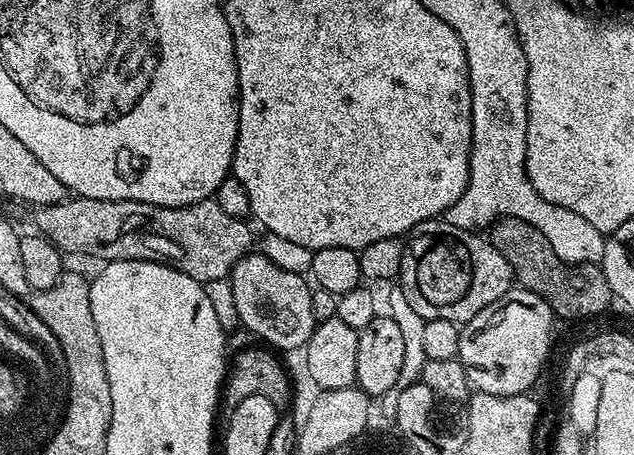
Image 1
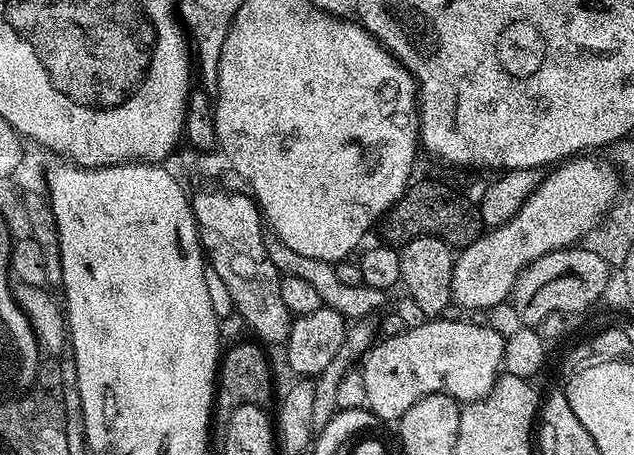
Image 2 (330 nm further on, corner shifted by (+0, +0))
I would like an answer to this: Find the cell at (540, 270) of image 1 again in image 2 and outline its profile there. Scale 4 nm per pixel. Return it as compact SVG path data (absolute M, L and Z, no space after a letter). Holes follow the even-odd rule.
M424 180L421 184L413 183L404 196L391 208L378 232L392 246L402 246L419 236L438 236L459 250L470 246L482 235L482 221L479 211L468 205L464 196L459 196L452 188L439 184L436 180Z

